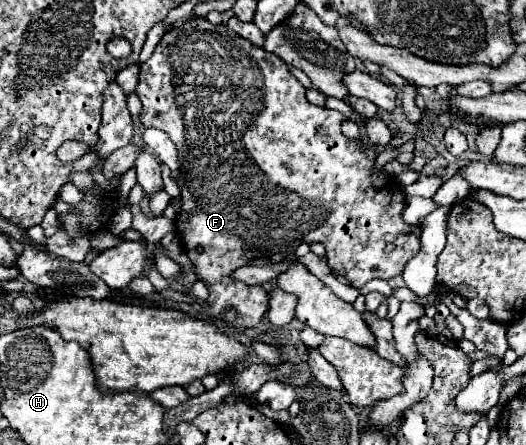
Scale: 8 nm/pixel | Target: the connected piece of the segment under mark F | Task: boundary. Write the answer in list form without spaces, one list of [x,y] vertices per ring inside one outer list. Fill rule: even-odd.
[[[189,21],[183,25],[181,31],[167,31],[165,39],[169,41],[169,33],[171,33],[171,43],[161,43],[155,47],[153,55],[141,65],[141,75],[139,75],[139,83],[137,83],[137,95],[143,103],[143,111],[139,115],[141,123],[145,127],[153,127],[153,129],[161,129],[169,135],[169,139],[175,143],[177,151],[179,151],[179,177],[177,183],[181,187],[181,211],[175,217],[175,233],[179,235],[181,245],[187,249],[187,257],[191,259],[191,263],[195,265],[195,273],[199,275],[199,279],[207,285],[209,289],[209,297],[207,297],[207,309],[209,309],[209,317],[211,319],[221,319],[221,313],[225,309],[235,309],[237,311],[237,319],[233,323],[225,325],[229,329],[237,329],[237,331],[245,331],[251,327],[257,327],[263,319],[263,315],[267,313],[267,301],[269,301],[269,293],[259,285],[259,287],[251,287],[247,283],[235,281],[231,275],[235,269],[249,265],[253,259],[257,257],[269,257],[275,253],[293,253],[301,243],[313,243],[313,241],[321,241],[327,247],[327,255],[329,255],[329,267],[345,277],[349,281],[349,285],[353,287],[363,287],[367,281],[371,279],[393,279],[397,275],[403,273],[405,263],[419,251],[421,247],[421,225],[407,225],[403,221],[403,209],[405,209],[405,193],[403,187],[387,173],[375,173],[373,165],[377,159],[375,149],[365,147],[363,141],[359,139],[347,139],[341,133],[341,123],[347,119],[343,113],[339,111],[331,111],[331,109],[323,109],[317,105],[311,105],[305,97],[305,87],[291,75],[291,71],[287,69],[287,65],[273,57],[273,53],[265,53],[265,49],[253,47],[247,39],[239,37],[237,33],[233,33],[233,29],[229,29],[227,25],[211,25],[211,23],[203,23],[197,25],[197,21]],[[197,245],[203,245],[203,253],[197,253]],[[387,245],[393,245],[393,251],[385,251]]]

